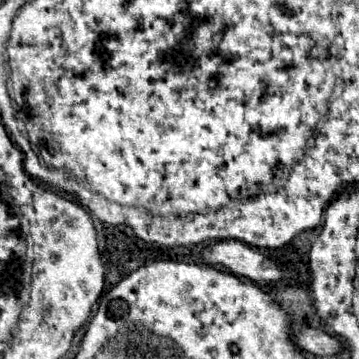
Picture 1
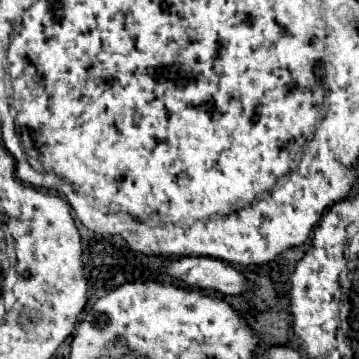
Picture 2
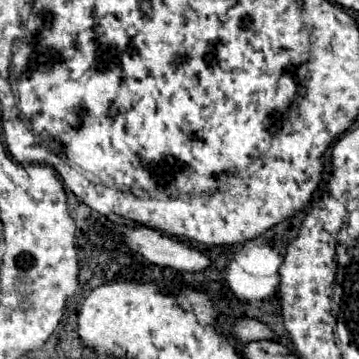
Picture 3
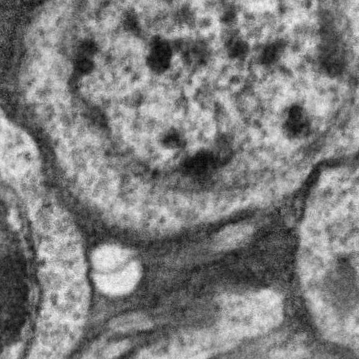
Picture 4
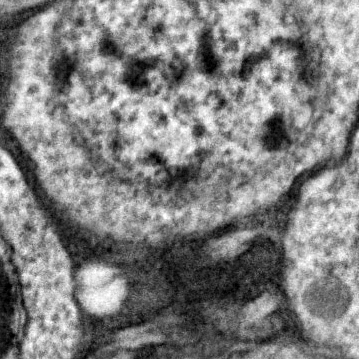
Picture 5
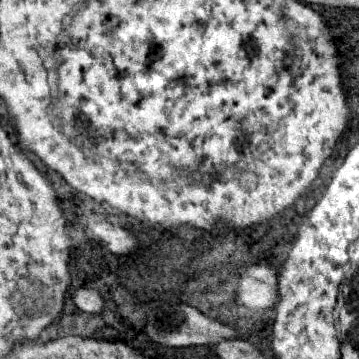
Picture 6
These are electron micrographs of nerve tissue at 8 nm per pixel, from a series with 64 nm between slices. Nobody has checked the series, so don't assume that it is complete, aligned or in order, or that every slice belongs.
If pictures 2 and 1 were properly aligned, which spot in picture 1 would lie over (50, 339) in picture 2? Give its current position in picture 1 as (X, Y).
(69, 329)

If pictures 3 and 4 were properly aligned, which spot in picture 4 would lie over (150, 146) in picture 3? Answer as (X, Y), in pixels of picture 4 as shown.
(220, 146)

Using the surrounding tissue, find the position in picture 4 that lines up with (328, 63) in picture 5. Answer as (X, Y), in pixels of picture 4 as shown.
(351, 53)

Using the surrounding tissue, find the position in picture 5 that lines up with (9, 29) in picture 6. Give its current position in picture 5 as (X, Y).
(349, 29)

